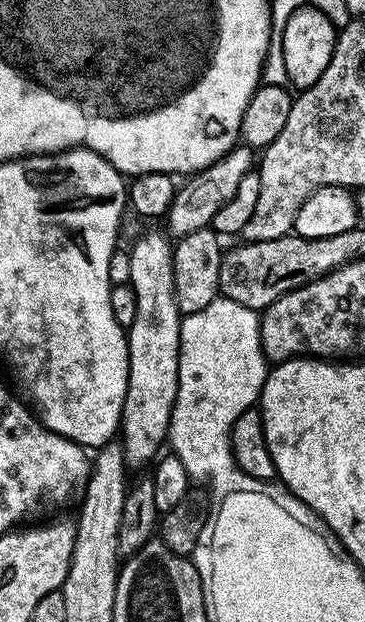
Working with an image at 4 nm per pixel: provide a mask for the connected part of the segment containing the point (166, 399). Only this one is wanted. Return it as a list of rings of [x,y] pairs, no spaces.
[[[161,232],[146,233],[128,252],[130,283],[138,298],[138,314],[134,314],[134,326],[126,329],[128,385],[124,395],[122,443],[124,457],[132,470],[144,467],[147,469],[157,459],[161,451],[159,448],[165,447],[172,407],[175,406],[178,394],[182,313],[174,298],[173,245],[169,237]]]

